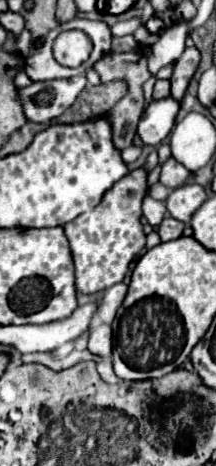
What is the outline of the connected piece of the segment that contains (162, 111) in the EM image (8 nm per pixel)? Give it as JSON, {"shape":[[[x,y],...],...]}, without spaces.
{"shape":[[[171,97],[163,101],[151,101],[149,107],[143,111],[143,117],[137,127],[137,133],[143,139],[143,143],[153,147],[161,145],[163,139],[173,129],[177,111],[179,111],[179,101],[171,101]]]}

